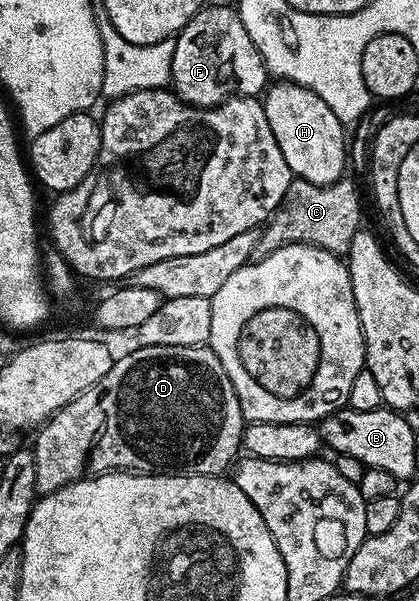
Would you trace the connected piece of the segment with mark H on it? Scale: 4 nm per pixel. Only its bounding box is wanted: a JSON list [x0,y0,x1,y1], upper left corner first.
[263,80,346,186]

